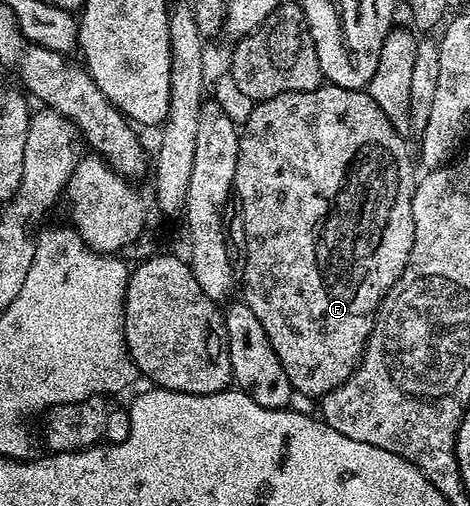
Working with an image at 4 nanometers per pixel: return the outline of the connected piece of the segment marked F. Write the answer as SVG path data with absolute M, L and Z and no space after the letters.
M323 85L311 91L280 93L271 99L255 102L251 116L241 128L239 159L236 161L233 184L233 194L236 199L238 195L238 203L242 206L242 235L246 238L246 264L240 267L240 299L248 305L248 309L252 309L252 313L256 313L260 325L264 325L264 333L268 333L268 341L272 341L272 349L276 349L276 357L280 357L284 373L288 373L291 388L297 394L299 391L302 395L321 397L348 381L366 354L366 342L374 327L378 306L408 265L414 244L412 197L416 186L416 163L414 159L410 160L406 142L404 136L390 124L388 117L384 117L380 105L372 101L369 93L365 90L340 89L333 85Z

